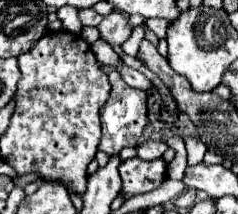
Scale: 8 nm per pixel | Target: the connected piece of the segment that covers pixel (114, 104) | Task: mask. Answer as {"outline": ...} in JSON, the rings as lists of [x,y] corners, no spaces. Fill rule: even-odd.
{"outline":[[[110,72],[108,78],[110,78],[110,84],[112,84],[112,92],[110,92],[108,102],[102,106],[102,112],[100,112],[102,138],[100,138],[98,150],[102,150],[108,156],[112,156],[112,154],[118,154],[122,148],[138,144],[138,138],[142,136],[142,132],[144,132],[144,128],[148,124],[148,104],[146,104],[148,96],[142,90],[130,88],[122,80],[122,76],[118,72]]]}

